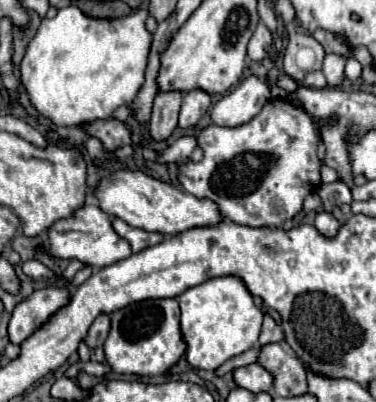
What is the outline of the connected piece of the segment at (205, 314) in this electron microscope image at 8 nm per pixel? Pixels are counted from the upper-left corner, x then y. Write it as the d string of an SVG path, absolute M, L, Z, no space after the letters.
M238 277L208 279L206 283L184 291L178 297L178 303L182 311L182 341L186 345L184 357L194 369L214 371L224 361L248 351L254 343L258 343L264 315L254 305L250 291Z

